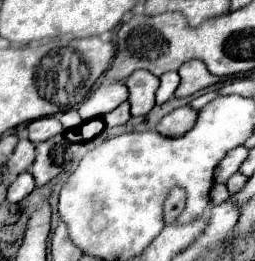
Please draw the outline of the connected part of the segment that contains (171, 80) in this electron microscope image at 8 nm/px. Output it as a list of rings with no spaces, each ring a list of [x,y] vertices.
[[[176,71],[164,73],[164,75],[160,77],[160,89],[158,89],[158,93],[156,93],[156,105],[166,103],[166,101],[174,95],[178,83],[180,83],[180,75],[178,75]]]

